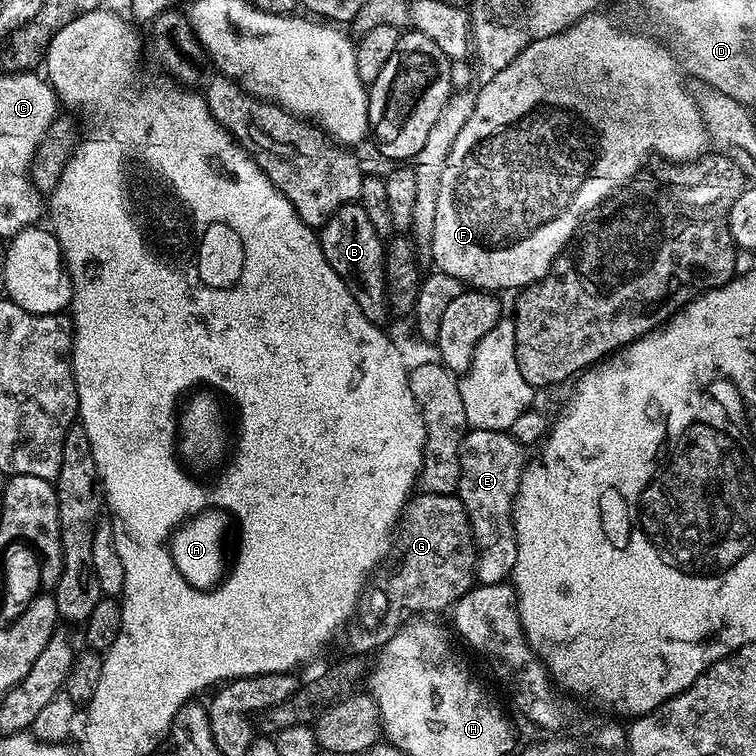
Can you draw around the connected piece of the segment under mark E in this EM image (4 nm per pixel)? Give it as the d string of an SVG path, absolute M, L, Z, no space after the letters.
M471 429L464 433L460 447L458 495L472 523L476 543L476 578L481 584L505 583L511 577L518 558L512 507L524 473L524 452L525 445L518 443L511 431Z

